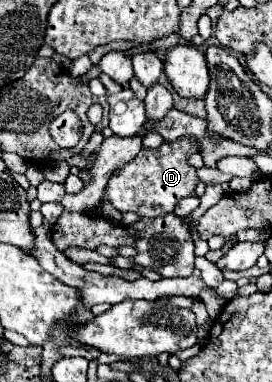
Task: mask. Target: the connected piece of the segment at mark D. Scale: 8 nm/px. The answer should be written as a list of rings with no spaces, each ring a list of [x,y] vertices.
[[[185,135],[173,143],[163,141],[161,147],[157,149],[147,149],[143,147],[139,155],[127,163],[125,167],[119,167],[109,183],[107,183],[107,197],[115,209],[121,213],[133,211],[141,217],[159,217],[167,215],[175,209],[175,205],[183,199],[193,195],[199,179],[197,179],[197,169],[189,165],[189,155],[197,151],[197,143],[193,143],[193,137]]]

